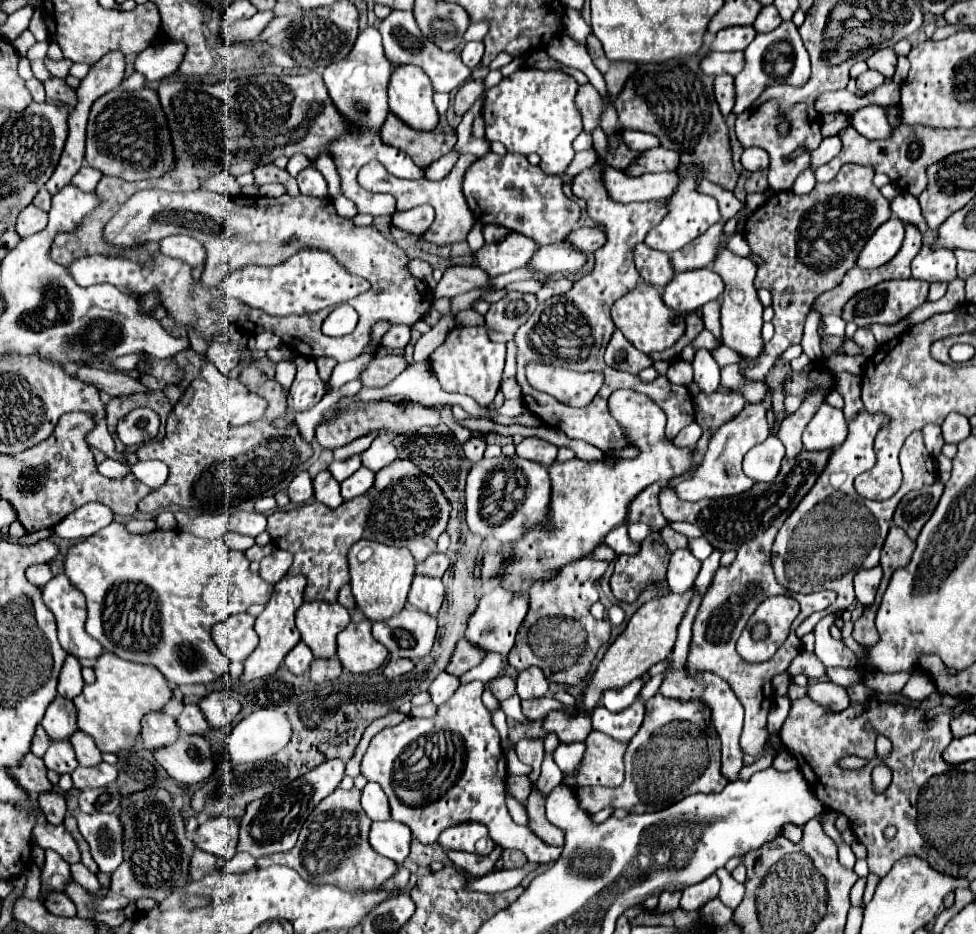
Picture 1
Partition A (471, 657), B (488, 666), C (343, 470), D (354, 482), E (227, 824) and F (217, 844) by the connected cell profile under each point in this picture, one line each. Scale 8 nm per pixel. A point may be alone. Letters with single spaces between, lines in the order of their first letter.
A
B
C
D
E F

